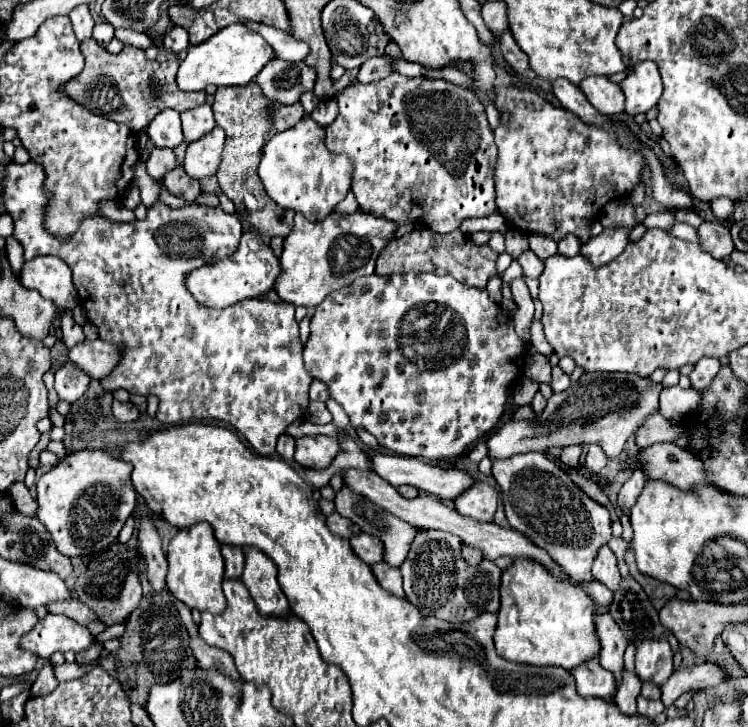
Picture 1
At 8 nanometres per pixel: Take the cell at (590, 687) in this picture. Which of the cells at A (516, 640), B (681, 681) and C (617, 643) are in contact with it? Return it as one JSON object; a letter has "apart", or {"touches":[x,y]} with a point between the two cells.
{"A":{"touches":[583,662]},"B":"apart","C":{"touches":[609,672]}}

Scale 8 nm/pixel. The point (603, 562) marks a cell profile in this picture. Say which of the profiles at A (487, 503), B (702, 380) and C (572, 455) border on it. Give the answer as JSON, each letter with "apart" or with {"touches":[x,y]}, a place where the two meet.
{"A":"apart","B":"apart","C":"apart"}

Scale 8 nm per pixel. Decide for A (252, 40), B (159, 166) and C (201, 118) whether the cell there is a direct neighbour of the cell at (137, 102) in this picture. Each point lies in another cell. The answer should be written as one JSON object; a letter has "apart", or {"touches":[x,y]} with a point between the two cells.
{"A":{"touches":[176,82]},"B":"apart","C":{"touches":[193,107]}}

